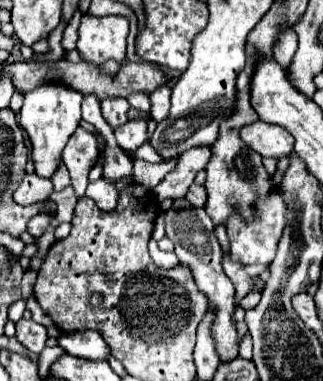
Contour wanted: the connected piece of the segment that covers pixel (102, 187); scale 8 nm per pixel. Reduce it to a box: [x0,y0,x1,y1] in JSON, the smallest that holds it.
[86,179,118,209]

